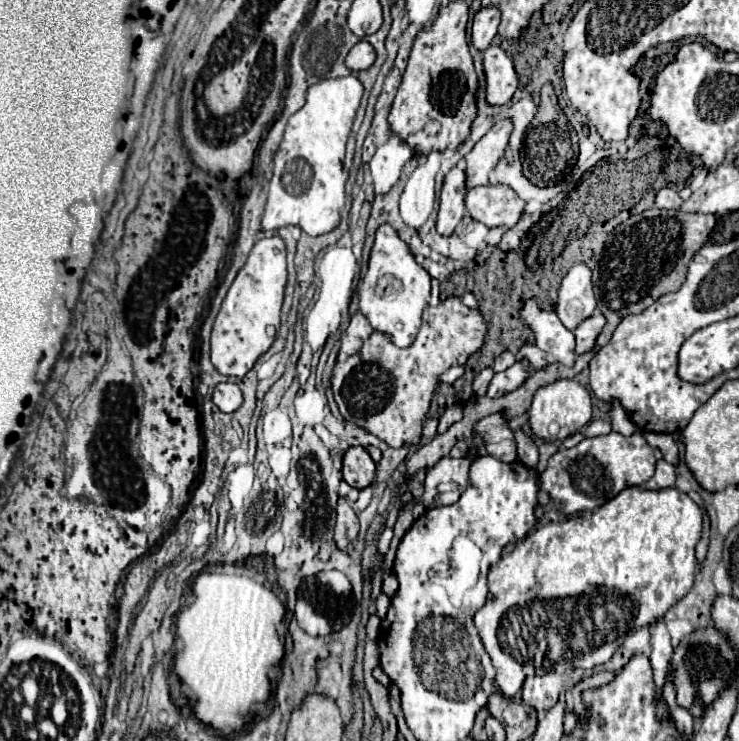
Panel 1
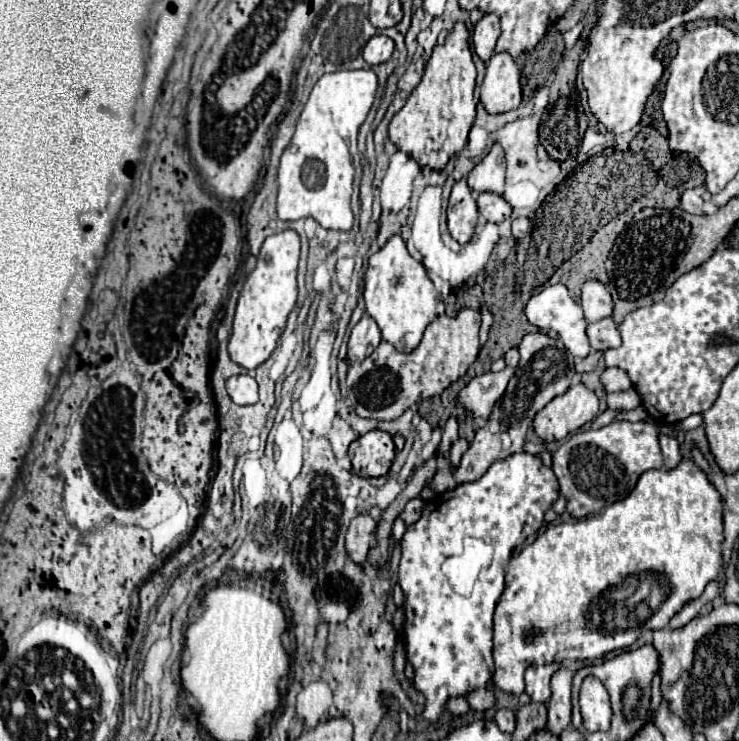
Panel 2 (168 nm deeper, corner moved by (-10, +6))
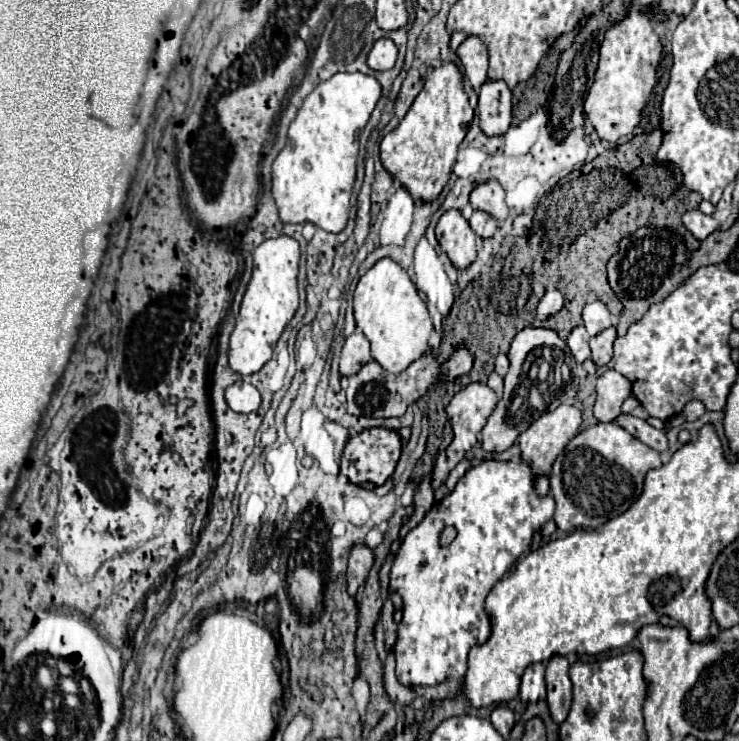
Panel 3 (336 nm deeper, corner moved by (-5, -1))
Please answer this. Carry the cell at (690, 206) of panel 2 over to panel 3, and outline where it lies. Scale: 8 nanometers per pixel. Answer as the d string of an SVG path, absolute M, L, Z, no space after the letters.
M693 210L693 212L687 212L683 216L683 224L687 226L687 230L697 238L697 240L705 240L709 234L713 234L719 224L717 220L713 220L711 216L705 216L703 212L699 210Z

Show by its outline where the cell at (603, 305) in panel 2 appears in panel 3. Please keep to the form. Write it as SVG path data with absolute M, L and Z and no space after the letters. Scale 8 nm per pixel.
M591 302L591 304L587 304L585 310L583 310L583 320L585 320L585 328L587 328L587 332L591 336L597 336L603 330L607 330L609 326L613 326L613 316L605 308L603 302Z

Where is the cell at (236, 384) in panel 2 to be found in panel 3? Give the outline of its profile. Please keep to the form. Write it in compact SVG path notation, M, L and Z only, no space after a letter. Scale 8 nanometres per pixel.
M241 380L241 382L235 382L233 386L229 386L225 390L225 398L227 398L229 408L235 412L247 414L247 412L255 412L261 406L259 390L247 380Z

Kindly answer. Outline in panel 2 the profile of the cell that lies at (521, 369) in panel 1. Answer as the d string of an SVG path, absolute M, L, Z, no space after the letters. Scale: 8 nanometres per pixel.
M506 367L500 373L484 373L474 377L462 391L460 403L472 413L472 417L488 417L496 401L504 395L508 381L514 377L514 369Z

